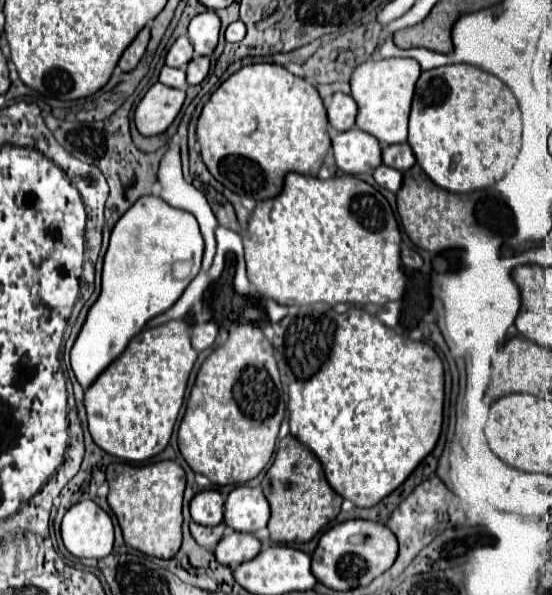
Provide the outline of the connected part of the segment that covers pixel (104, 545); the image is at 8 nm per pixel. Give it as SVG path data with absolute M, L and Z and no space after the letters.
M83 500L67 510L61 536L65 548L77 558L105 558L113 550L111 516L93 500Z

